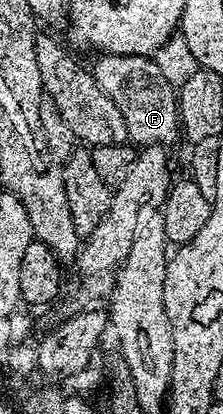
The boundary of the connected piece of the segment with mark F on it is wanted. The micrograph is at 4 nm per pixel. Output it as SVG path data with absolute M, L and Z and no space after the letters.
M106 54L98 57L99 61L93 65L95 81L121 110L121 118L125 118L127 139L132 145L139 144L171 144L175 139L180 139L181 125L179 122L179 102L177 99L176 85L169 83L165 74L155 65L154 59L145 56L109 56Z

